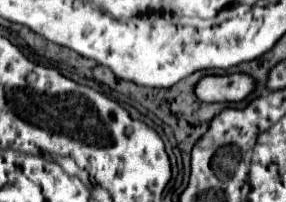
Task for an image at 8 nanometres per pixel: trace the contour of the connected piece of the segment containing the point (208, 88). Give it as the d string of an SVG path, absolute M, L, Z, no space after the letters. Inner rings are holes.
M244 73L230 75L206 75L202 77L194 93L202 103L234 103L242 101L254 89L254 79Z

